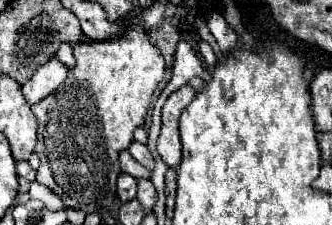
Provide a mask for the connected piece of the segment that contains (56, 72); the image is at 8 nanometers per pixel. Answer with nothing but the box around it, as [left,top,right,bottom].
[23,56,67,104]

